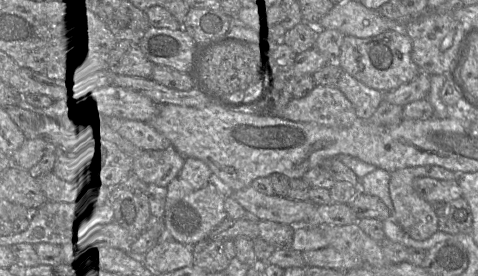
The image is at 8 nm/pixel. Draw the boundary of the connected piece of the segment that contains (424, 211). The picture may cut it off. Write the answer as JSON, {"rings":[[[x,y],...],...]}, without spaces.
{"rings":[[[437,165],[411,166],[395,170],[390,173],[389,192],[393,203],[393,218],[405,233],[414,240],[423,241],[430,238],[439,230],[439,216],[434,211],[432,204],[423,198],[413,187],[416,177],[431,177],[439,180],[457,180],[458,174]]]}

